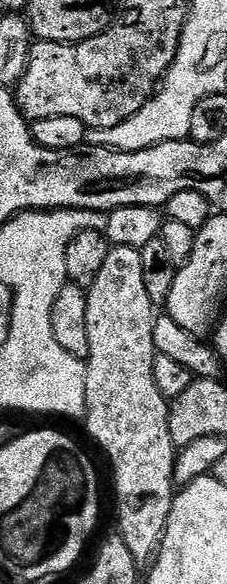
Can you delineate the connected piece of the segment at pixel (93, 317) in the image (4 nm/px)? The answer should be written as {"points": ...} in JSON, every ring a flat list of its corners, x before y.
{"points":[[111,246,104,265,96,275,96,280,86,290,88,300,88,356,86,364,86,430,94,437,94,442,110,457,114,469,114,494,118,497,117,533,128,544,132,556,140,568,149,568,158,558,162,537,172,512,176,487,174,485,174,455,176,447,172,432,168,432,170,402,160,396,156,380,152,376,154,363,154,341,152,328,156,317,156,307,148,300,144,288,144,271,140,261,140,250]]}

